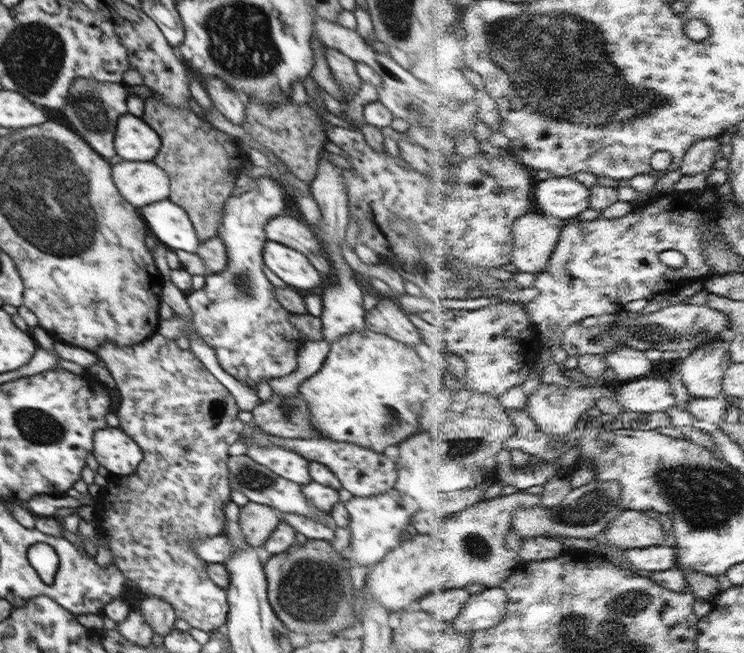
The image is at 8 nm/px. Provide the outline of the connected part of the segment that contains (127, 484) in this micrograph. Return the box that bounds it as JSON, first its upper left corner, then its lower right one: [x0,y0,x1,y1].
[94,332,246,634]

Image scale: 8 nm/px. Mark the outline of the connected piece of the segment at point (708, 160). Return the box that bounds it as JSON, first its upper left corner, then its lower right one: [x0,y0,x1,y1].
[682,138,722,175]

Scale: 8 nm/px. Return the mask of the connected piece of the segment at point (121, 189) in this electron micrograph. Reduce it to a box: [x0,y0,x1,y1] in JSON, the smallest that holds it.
[112,161,171,206]

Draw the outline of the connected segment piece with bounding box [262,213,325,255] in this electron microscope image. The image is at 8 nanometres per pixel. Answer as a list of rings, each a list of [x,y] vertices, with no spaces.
[[[283,213],[270,219],[263,227],[263,236],[271,241],[279,242],[305,255],[314,253],[325,255],[324,246],[309,224],[291,215]]]

